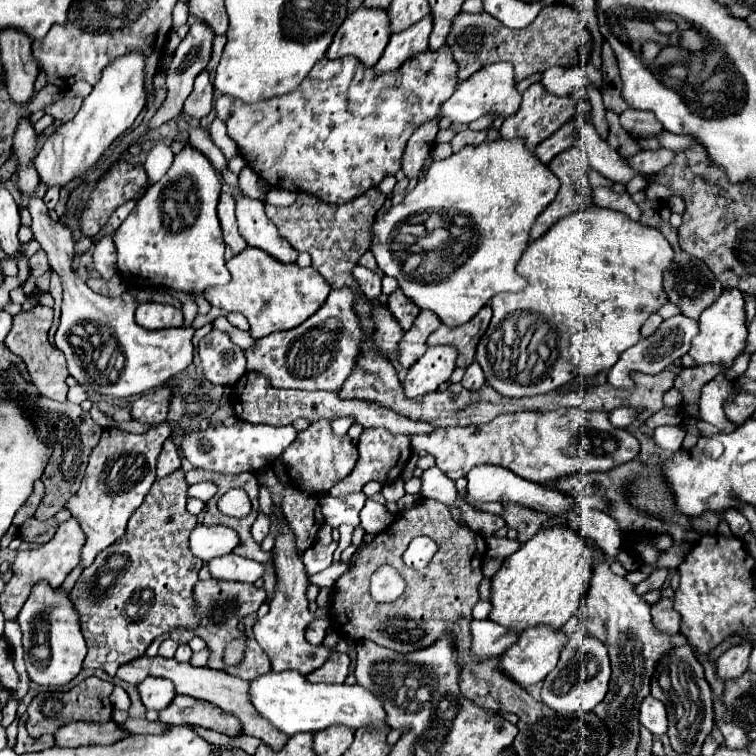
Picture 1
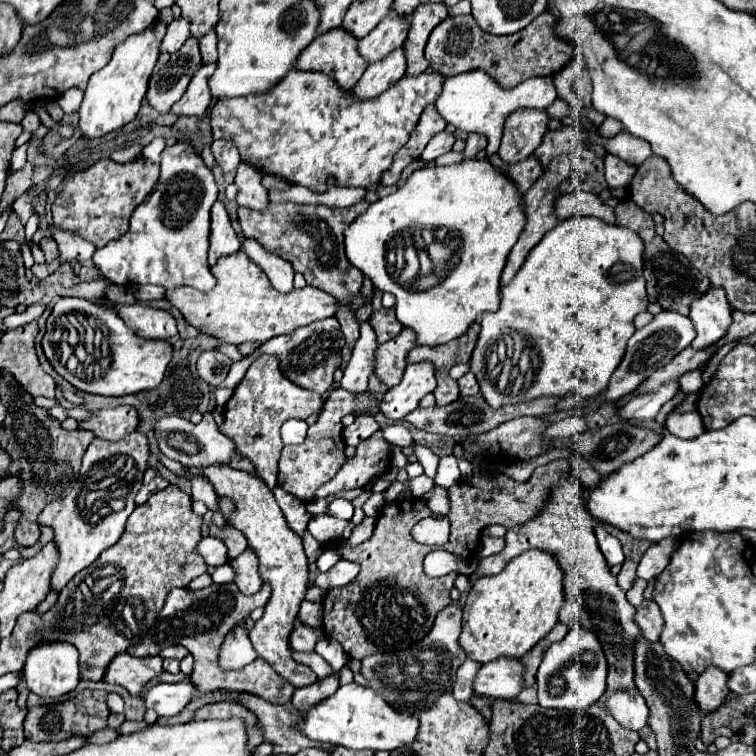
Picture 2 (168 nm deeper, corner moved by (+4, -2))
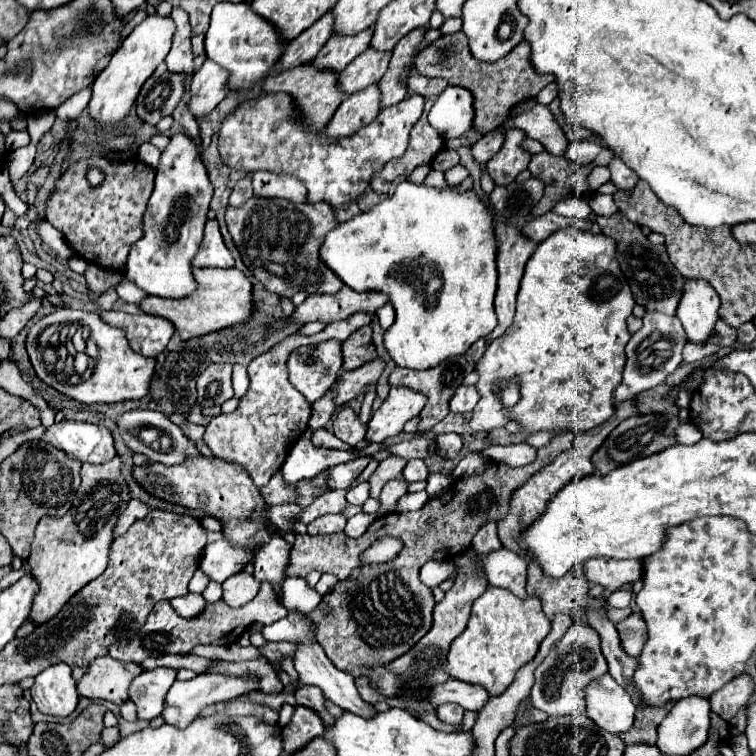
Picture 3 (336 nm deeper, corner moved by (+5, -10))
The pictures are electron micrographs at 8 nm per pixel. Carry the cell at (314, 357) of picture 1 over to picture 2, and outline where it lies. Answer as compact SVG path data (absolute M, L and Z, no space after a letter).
M325 318L321 322L313 322L313 326L297 328L293 334L285 334L285 336L271 338L269 342L261 344L261 348L257 352L253 352L251 356L243 356L241 362L233 362L233 366L229 370L229 376L225 378L225 382L219 387L235 389L235 386L243 380L249 364L257 356L261 356L261 354L273 354L273 356L277 356L281 360L281 370L283 370L283 374L293 384L297 384L301 388L307 388L307 390L313 390L317 394L323 394L333 384L333 374L341 366L339 344L335 344L335 342L343 342L343 336L341 336L337 318Z

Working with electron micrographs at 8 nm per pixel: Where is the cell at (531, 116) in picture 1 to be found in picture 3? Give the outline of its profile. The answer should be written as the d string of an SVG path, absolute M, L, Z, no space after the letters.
M510 128L504 134L504 144L500 152L494 158L490 158L490 162L486 164L486 170L496 184L500 186L510 184L522 170L528 168L532 154L522 148L524 140L526 140L526 134L520 128Z

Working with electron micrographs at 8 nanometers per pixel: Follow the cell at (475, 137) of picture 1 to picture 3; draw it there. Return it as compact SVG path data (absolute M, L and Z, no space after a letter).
M488 132L472 146L472 156L478 164L486 164L500 150L503 143L504 134Z

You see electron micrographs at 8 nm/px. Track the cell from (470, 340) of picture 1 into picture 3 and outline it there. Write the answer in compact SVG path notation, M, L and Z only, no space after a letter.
M480 338L480 340L476 340L476 342L470 346L470 350L466 350L464 354L454 356L454 358L448 358L448 360L440 362L438 366L430 368L430 370L408 370L408 368L400 368L400 366L394 368L394 372L392 372L390 378L388 378L390 386L410 386L410 388L420 390L420 392L424 392L424 394L428 396L428 404L426 404L424 410L420 412L418 430L430 430L436 422L440 422L440 420L450 412L450 410L448 410L448 402L450 402L454 390L462 384L464 376L474 370L474 364L476 364L476 360L484 354L484 350L486 350L486 338Z

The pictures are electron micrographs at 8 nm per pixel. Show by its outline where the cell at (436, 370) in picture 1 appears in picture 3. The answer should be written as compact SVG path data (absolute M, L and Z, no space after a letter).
M392 386L384 404L374 412L368 422L366 440L368 442L384 442L390 436L402 432L404 424L418 416L420 410L426 406L428 398L412 388L406 386Z

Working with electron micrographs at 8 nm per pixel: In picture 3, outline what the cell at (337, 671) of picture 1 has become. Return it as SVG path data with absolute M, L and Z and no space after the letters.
M294 706L294 716L288 726L282 728L282 744L284 754L292 754L292 750L300 750L308 738L316 738L324 732L324 722L320 714L306 706Z

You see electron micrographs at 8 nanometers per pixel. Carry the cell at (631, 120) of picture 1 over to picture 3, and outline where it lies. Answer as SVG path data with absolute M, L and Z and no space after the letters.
M594 134L588 140L570 144L566 150L566 158L572 160L574 164L590 164L600 154L602 148L604 148L604 140Z

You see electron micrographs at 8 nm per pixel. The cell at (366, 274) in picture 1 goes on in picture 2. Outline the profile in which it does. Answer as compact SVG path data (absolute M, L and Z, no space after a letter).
M369 322L361 326L361 336L353 346L351 360L347 362L341 378L341 388L353 394L361 394L367 390L367 378L373 372L373 358L375 358L375 332Z

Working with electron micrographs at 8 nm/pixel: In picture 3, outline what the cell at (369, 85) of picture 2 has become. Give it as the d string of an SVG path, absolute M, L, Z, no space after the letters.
M372 84L352 96L348 96L336 110L336 114L332 116L332 120L328 122L326 134L332 140L344 138L348 134L354 134L360 126L372 122L372 118L378 116L380 112L380 86Z

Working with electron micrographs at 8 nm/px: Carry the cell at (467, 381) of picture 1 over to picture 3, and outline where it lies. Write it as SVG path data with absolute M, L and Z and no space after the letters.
M458 386L458 390L456 390L456 394L452 396L452 400L450 400L450 410L452 412L472 412L474 410L474 406L478 404L478 392L476 392L476 388L474 386Z

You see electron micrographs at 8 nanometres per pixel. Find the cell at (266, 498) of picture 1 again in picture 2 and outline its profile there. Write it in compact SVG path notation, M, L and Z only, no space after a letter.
M207 466L205 470L195 470L189 468L189 474L193 476L205 476L213 488L217 498L231 498L235 504L235 510L227 518L227 522L237 528L245 538L249 548L257 554L259 560L259 574L263 582L269 582L273 588L271 600L265 606L265 614L255 626L249 630L249 640L253 648L259 652L259 656L273 666L283 678L287 678L295 688L301 686L311 686L317 682L317 674L303 664L297 664L291 658L291 648L289 648L289 632L293 630L293 620L297 616L299 604L305 598L307 592L307 582L309 582L309 568L307 568L307 556L303 552L301 538L287 526L281 508L277 506L273 492L261 482L261 478L233 470L231 466Z

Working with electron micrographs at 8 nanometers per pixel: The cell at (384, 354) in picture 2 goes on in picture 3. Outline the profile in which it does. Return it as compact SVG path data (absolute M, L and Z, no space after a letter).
M374 358L372 362L366 362L364 366L360 366L356 370L344 372L342 384L338 386L338 392L334 398L336 404L342 406L360 394L366 394L370 386L378 384L378 378L382 376L384 368L386 368L386 362L382 358Z

